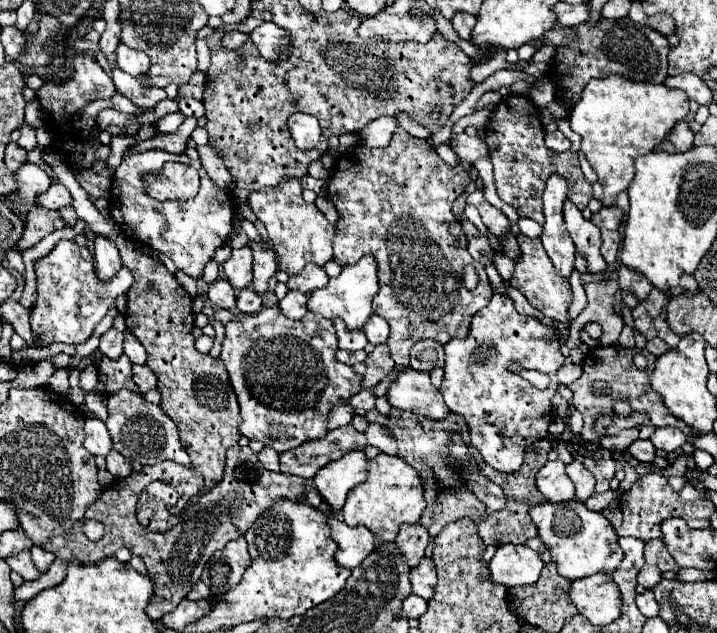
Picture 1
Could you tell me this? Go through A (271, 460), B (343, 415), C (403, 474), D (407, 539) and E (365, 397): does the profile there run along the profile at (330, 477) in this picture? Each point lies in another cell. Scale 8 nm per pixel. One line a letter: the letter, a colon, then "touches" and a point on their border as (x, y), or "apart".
A: apart
B: apart
C: touches (356, 485)
D: apart
E: apart

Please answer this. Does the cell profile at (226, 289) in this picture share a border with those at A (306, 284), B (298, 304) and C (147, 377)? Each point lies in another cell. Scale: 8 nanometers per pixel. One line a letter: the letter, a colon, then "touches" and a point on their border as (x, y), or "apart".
A: apart
B: apart
C: apart

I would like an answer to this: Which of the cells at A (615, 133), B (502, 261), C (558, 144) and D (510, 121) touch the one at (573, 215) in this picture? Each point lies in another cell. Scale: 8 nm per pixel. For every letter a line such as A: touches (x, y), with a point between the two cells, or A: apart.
A: apart
B: apart
C: apart
D: touches (574, 203)

